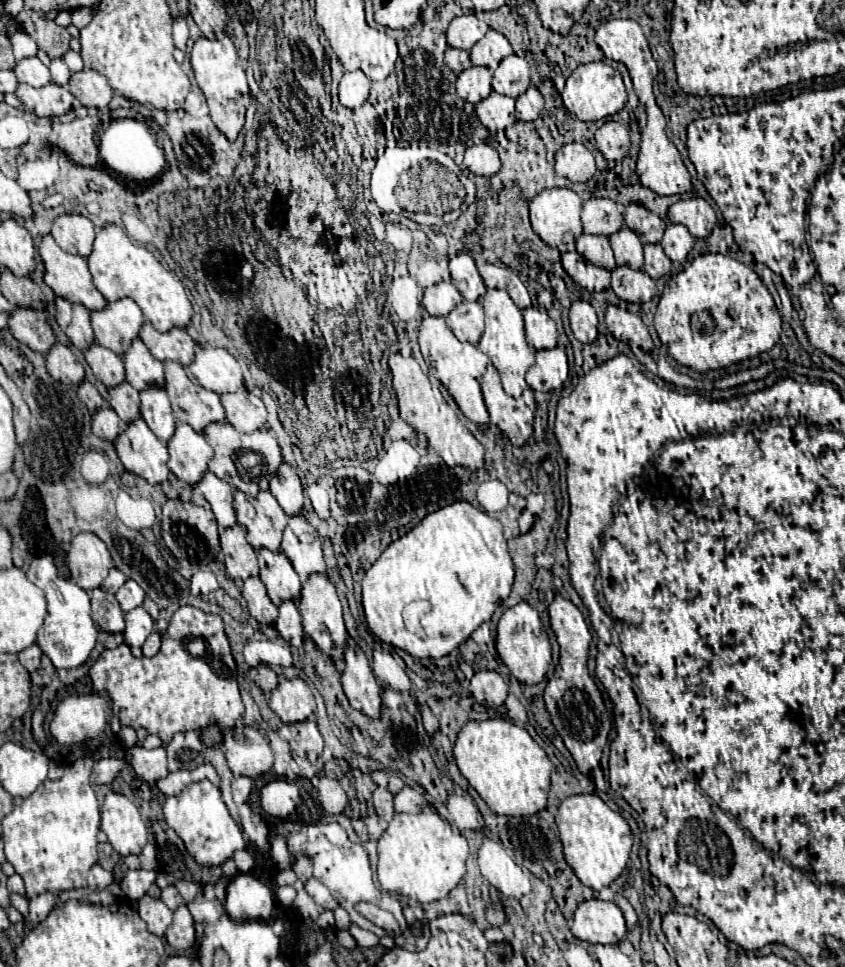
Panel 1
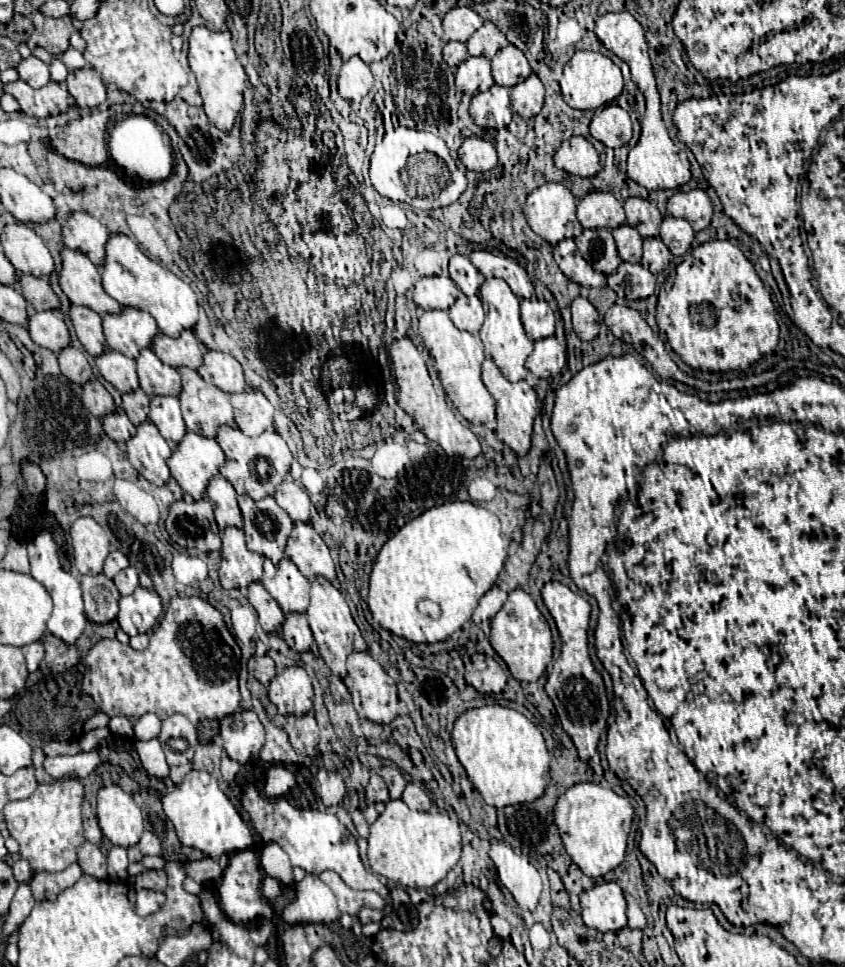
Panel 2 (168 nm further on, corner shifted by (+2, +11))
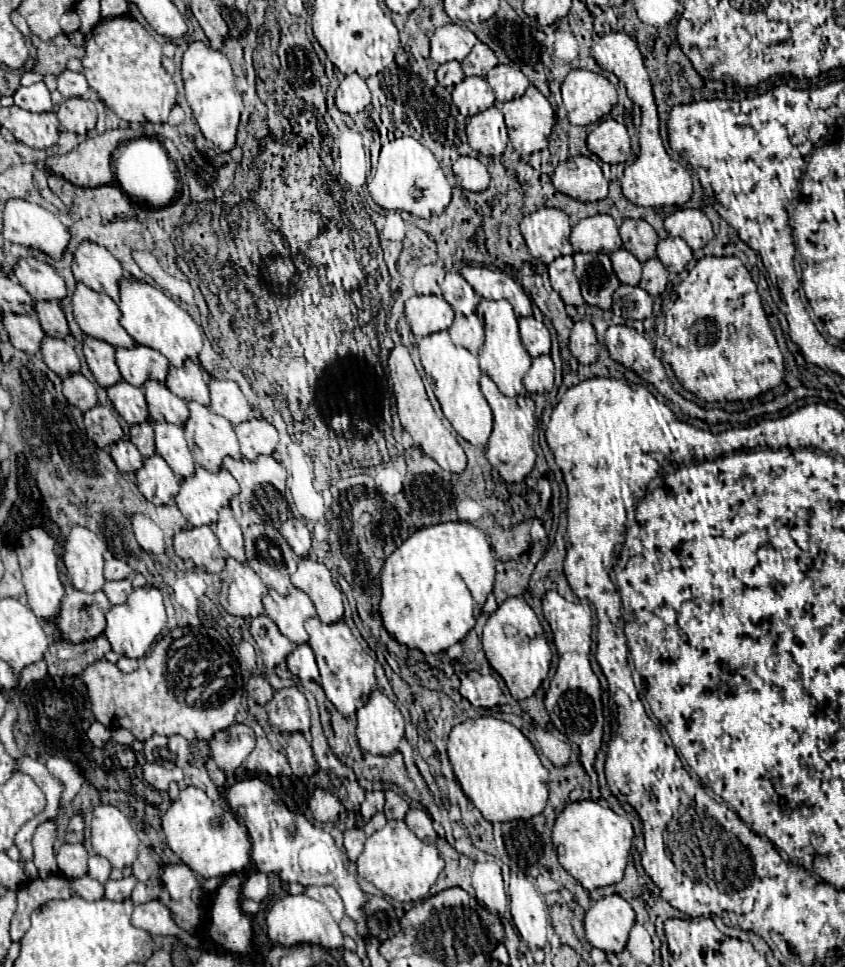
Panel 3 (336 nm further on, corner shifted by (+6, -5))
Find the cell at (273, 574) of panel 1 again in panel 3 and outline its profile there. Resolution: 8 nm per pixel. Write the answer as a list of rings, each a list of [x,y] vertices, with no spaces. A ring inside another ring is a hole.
[[[268,588],[266,596],[262,598],[264,612],[268,618],[274,620],[274,624],[280,628],[280,632],[294,644],[308,642],[308,634],[304,630],[304,620],[310,616],[316,616],[316,608],[312,600],[298,588],[290,588],[286,596],[274,592]]]

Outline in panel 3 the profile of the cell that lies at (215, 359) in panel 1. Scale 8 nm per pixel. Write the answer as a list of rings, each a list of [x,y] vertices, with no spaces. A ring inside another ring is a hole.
[[[212,378],[208,388],[210,388],[210,408],[216,414],[224,416],[232,424],[240,424],[240,422],[252,418],[254,412],[236,382]]]

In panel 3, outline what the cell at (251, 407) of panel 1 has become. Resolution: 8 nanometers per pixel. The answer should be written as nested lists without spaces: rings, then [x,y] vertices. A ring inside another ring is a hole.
[[[250,418],[242,424],[236,424],[234,432],[238,436],[242,456],[248,460],[254,460],[258,454],[272,454],[278,442],[276,428],[264,418]]]

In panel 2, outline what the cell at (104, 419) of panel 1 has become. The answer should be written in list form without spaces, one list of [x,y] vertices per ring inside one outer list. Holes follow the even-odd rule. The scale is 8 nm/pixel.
[[[114,412],[110,416],[104,416],[102,426],[104,426],[104,432],[120,446],[126,444],[136,434],[136,426],[128,420],[128,416],[118,414],[118,412]]]

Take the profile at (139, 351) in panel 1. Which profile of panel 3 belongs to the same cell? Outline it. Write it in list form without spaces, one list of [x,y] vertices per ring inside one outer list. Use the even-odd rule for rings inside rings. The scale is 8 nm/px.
[[[146,380],[142,386],[146,394],[146,404],[152,422],[170,422],[170,424],[184,424],[188,420],[188,406],[182,398],[174,396],[162,382]]]

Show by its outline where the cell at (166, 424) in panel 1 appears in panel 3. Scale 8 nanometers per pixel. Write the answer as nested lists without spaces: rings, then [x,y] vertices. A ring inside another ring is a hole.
[[[154,422],[156,452],[166,460],[172,472],[180,478],[194,474],[194,458],[184,440],[184,428],[166,422]]]

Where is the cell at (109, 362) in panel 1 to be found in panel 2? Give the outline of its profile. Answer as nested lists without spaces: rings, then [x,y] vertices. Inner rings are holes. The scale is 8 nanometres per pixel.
[[[106,350],[102,356],[96,358],[96,366],[104,380],[114,384],[114,388],[122,394],[138,390],[138,376],[136,376],[136,362],[120,352]]]

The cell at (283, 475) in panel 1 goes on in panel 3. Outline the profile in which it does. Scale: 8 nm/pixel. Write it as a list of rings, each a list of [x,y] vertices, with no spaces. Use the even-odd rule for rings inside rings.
[[[290,516],[290,520],[282,522],[280,534],[282,534],[284,540],[290,544],[290,548],[294,550],[296,556],[300,556],[300,558],[310,556],[312,536],[310,536],[310,530],[306,528],[306,522],[304,522],[302,518]]]

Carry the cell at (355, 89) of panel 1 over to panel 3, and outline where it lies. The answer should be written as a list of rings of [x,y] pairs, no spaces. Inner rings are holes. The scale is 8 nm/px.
[[[348,74],[336,90],[336,106],[350,116],[362,112],[370,104],[370,90],[358,74]]]

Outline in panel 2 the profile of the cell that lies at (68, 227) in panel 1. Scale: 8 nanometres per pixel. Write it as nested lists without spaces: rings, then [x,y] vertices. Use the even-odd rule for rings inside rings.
[[[74,212],[74,216],[70,216],[62,228],[62,238],[66,248],[86,254],[96,266],[104,264],[104,248],[110,238],[110,232],[90,214]]]

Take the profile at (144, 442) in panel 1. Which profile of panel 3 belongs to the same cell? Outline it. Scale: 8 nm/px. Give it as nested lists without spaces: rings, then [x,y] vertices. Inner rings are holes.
[[[158,454],[144,458],[142,468],[138,468],[134,476],[138,490],[144,494],[146,500],[150,500],[156,506],[168,504],[178,494],[180,480],[174,476],[166,460],[162,460],[162,456]]]

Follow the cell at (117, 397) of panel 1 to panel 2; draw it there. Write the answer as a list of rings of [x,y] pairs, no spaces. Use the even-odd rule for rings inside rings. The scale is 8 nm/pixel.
[[[134,390],[130,394],[122,394],[122,408],[126,410],[126,416],[134,426],[148,420],[150,410],[150,398],[142,390]]]

